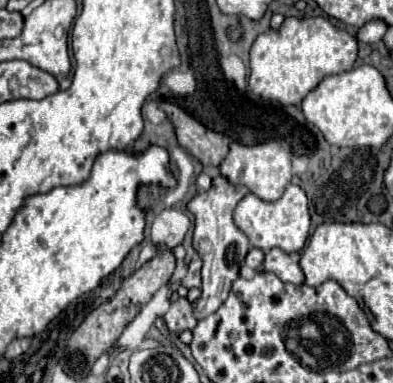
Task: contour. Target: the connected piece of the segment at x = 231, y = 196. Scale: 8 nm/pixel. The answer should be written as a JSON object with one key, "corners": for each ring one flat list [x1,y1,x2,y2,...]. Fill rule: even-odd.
{"corners":[[219,174,219,176,213,176,211,188,207,192,195,194,187,204,187,210,195,216,193,248,197,250,197,254,203,260,203,270,201,270,203,294,199,300,193,302,193,314,197,320,207,318,225,302,233,280,239,276,239,264,243,262,243,258,247,256,247,252,251,248,247,236,233,222,233,208,247,192,249,190,245,186,235,186,225,176]]}

